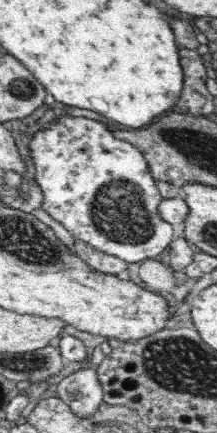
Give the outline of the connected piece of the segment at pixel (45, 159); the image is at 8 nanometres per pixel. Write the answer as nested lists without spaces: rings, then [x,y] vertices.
[[[63,117],[51,129],[39,129],[28,139],[33,176],[42,189],[42,209],[68,229],[76,239],[129,263],[154,258],[171,245],[173,227],[159,216],[157,207],[163,197],[149,172],[145,156],[128,141],[117,139],[99,120]]]

